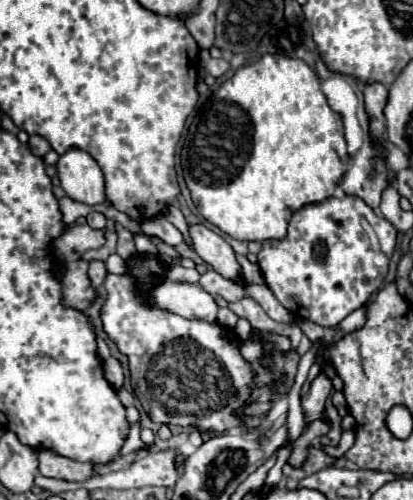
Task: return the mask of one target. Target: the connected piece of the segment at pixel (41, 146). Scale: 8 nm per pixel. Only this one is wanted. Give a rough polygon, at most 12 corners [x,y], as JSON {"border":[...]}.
{"border":[[38,135],[28,139],[30,151],[44,157],[52,149],[46,139]]}

